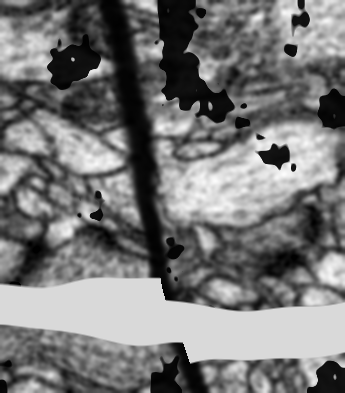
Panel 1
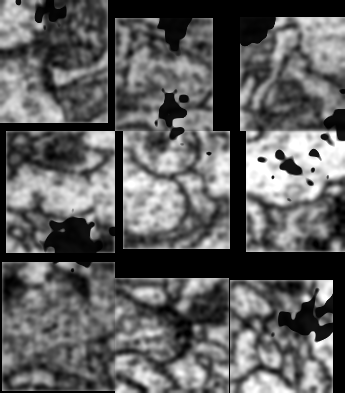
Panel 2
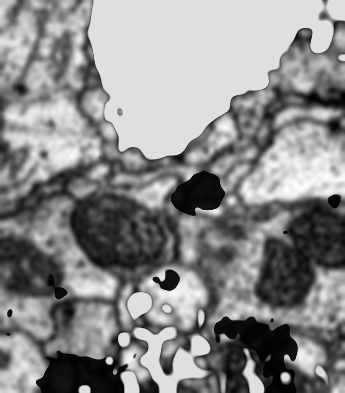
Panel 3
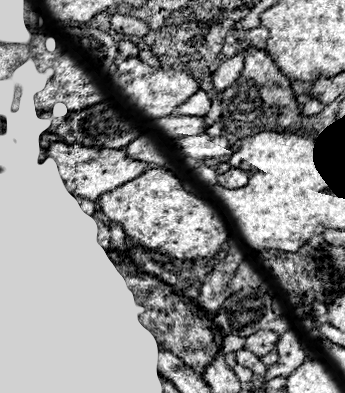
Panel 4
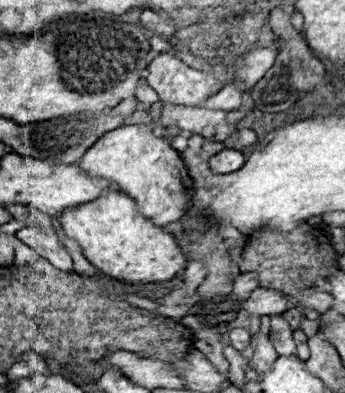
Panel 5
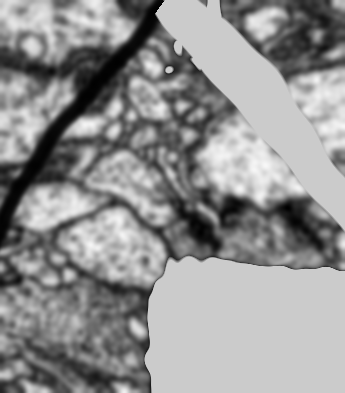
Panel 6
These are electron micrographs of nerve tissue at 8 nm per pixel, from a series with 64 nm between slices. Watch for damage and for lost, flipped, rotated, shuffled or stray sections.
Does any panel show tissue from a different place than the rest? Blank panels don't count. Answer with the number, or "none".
3

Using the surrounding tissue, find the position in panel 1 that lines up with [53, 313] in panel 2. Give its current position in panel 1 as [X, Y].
[82, 265]

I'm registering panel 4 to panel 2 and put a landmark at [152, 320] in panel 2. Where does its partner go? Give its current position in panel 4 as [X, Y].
[189, 321]

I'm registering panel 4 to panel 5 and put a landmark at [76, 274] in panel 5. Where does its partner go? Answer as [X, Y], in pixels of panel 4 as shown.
[113, 250]

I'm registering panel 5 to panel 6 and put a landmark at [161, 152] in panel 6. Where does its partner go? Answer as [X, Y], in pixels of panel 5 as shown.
[182, 135]

